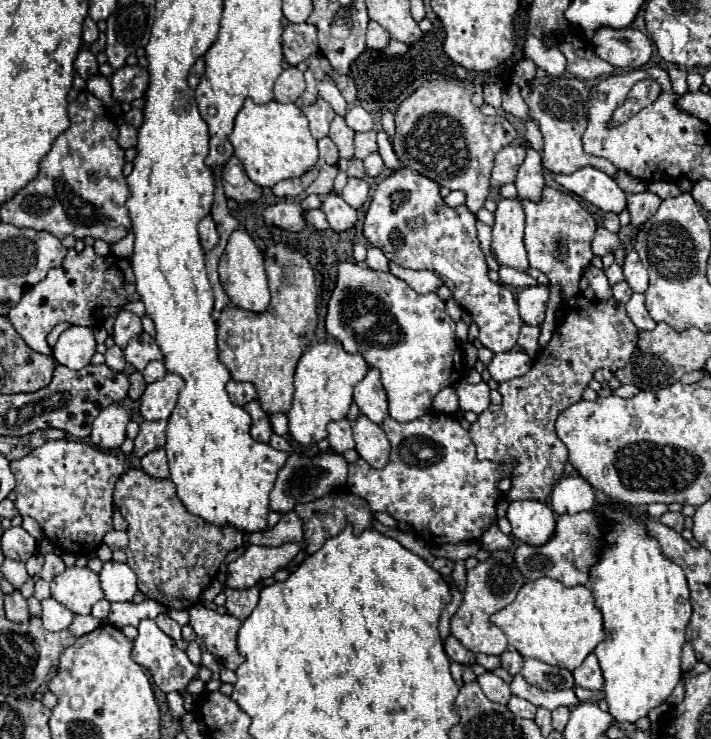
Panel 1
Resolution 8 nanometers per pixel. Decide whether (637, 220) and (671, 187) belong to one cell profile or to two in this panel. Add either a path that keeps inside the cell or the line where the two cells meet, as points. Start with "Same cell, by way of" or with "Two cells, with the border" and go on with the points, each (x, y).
Two cells, with the border (646, 191), (652, 192), (652, 195), (657, 195), (662, 201)

